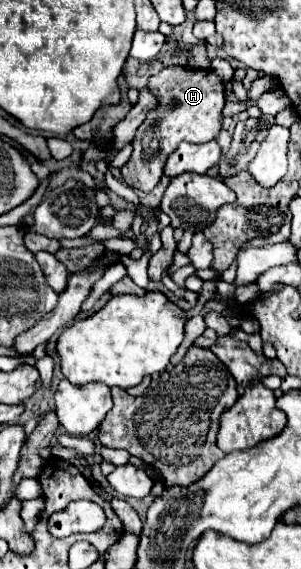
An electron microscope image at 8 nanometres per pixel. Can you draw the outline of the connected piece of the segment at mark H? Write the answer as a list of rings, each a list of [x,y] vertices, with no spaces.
[[[168,65],[158,75],[152,75],[146,83],[150,93],[158,99],[158,107],[150,109],[144,123],[138,127],[132,141],[132,157],[120,169],[126,185],[152,191],[162,177],[162,167],[168,155],[178,147],[178,143],[206,143],[218,137],[222,127],[222,107],[224,107],[224,83],[212,69],[186,69],[182,65]]]

